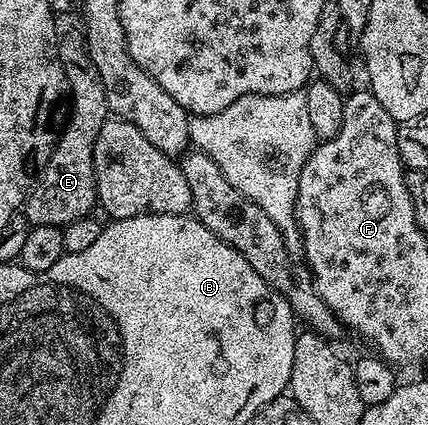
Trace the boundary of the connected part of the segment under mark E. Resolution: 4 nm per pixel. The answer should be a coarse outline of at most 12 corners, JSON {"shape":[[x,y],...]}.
{"shape":[[75,27],[60,36],[71,118],[21,210],[62,227],[97,205],[105,83]]}

